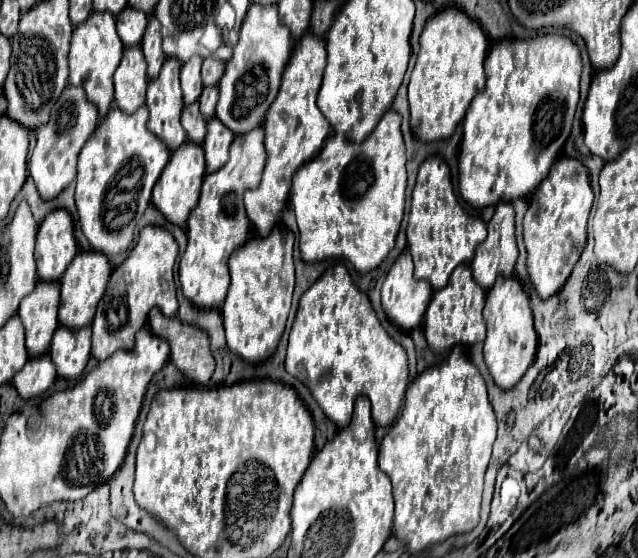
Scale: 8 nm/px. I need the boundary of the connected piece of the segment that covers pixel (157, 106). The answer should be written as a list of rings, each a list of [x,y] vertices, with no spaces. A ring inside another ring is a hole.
[[[166,58],[160,76],[150,80],[146,94],[146,106],[150,110],[148,126],[170,148],[170,152],[186,142],[186,130],[180,124],[184,102],[178,74],[180,62]]]

